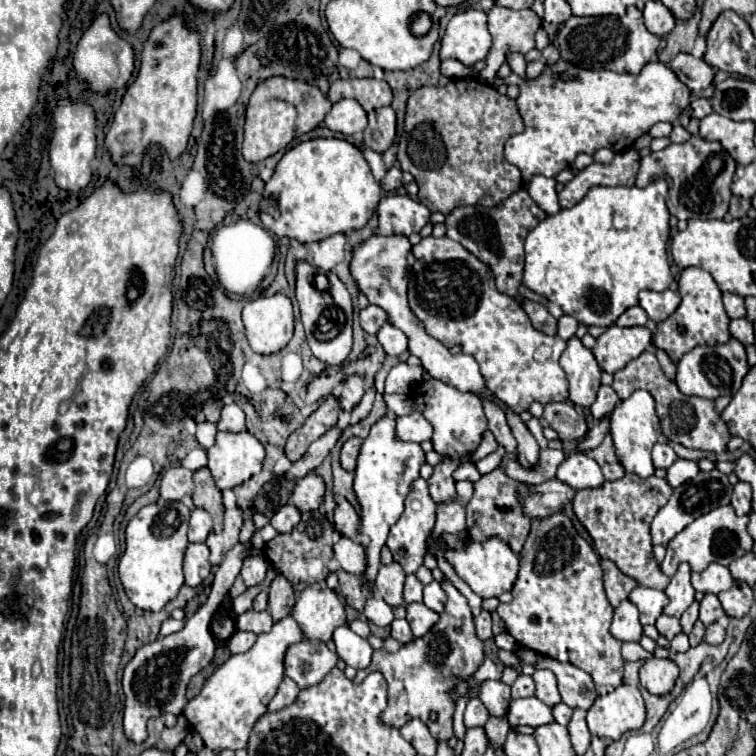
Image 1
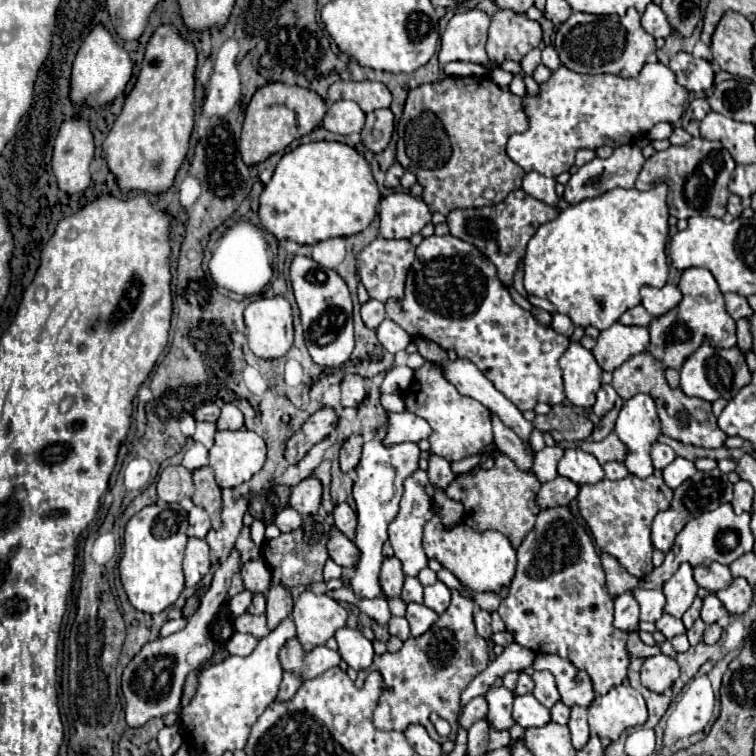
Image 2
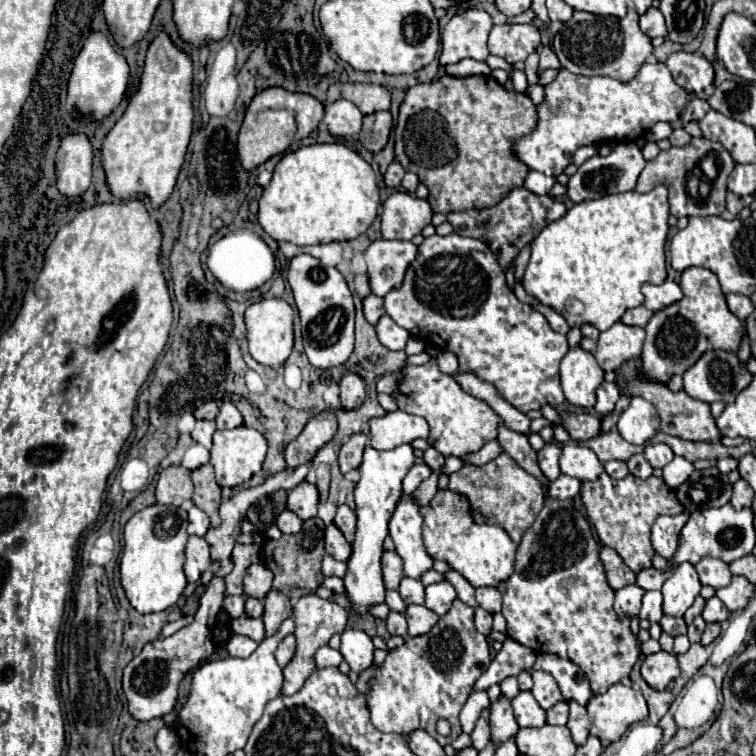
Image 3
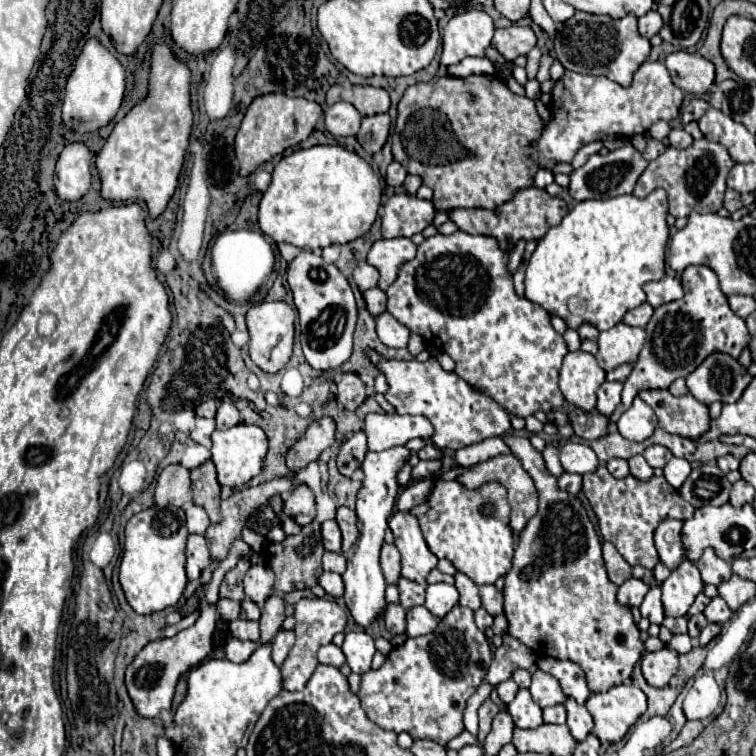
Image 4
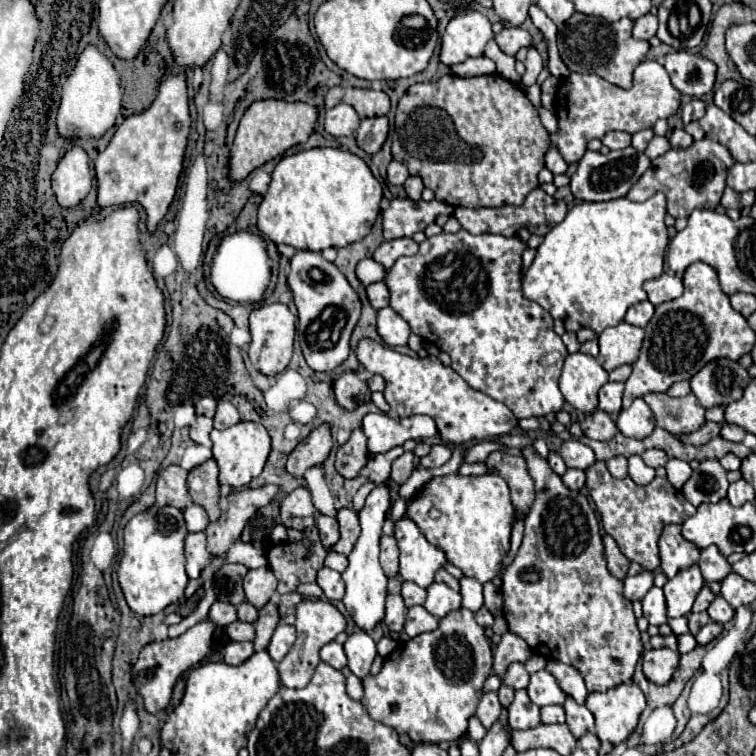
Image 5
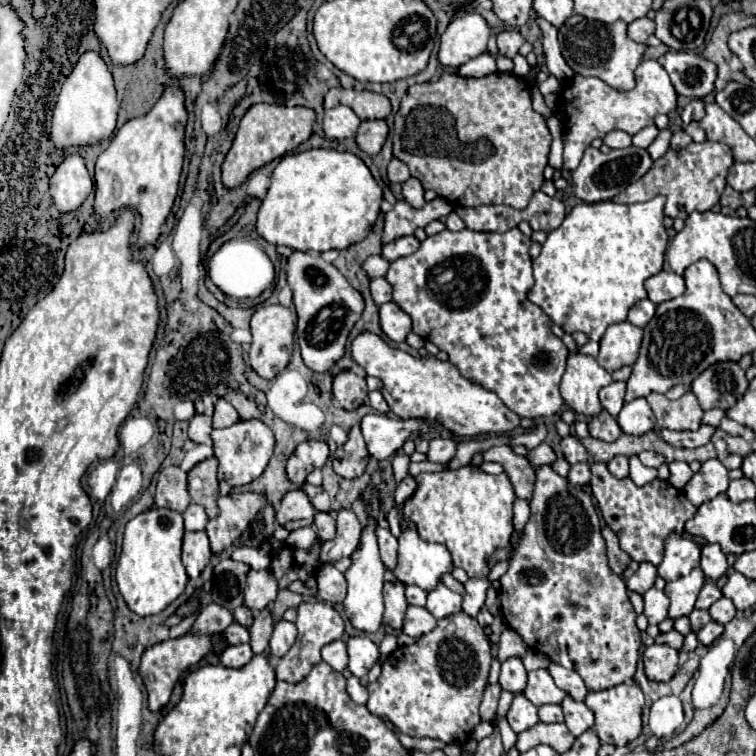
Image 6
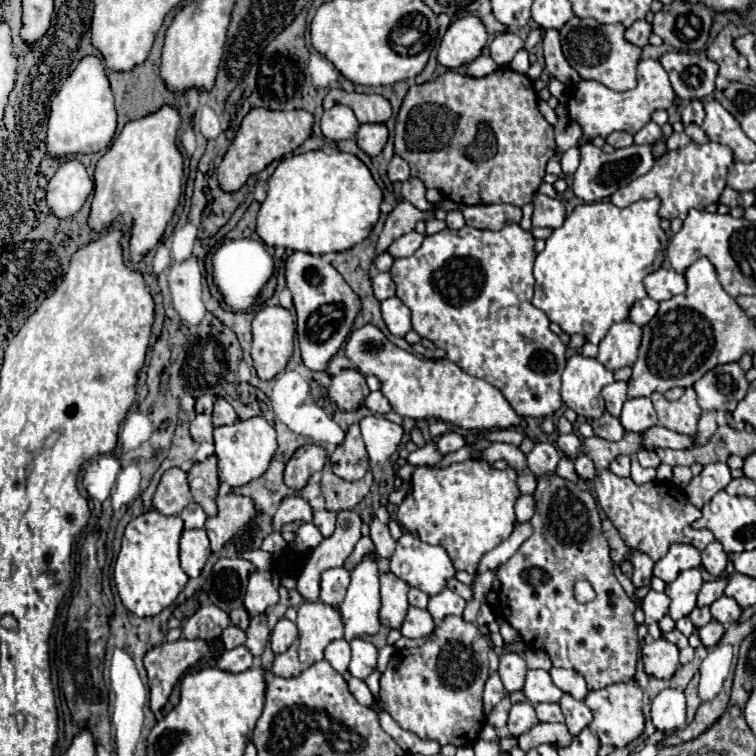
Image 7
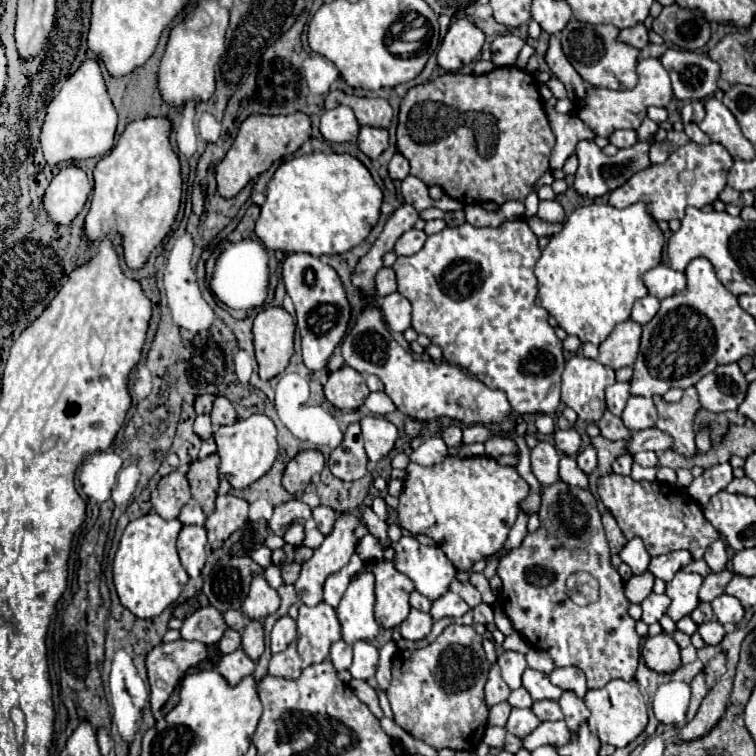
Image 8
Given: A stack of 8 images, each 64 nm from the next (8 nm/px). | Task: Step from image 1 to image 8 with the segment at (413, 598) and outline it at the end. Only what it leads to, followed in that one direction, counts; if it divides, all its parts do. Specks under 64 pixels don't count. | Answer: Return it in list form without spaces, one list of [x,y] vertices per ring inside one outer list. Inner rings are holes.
[[[414,590],[414,592],[410,594],[410,606],[416,608],[416,610],[422,610],[422,612],[428,612],[430,606],[432,606],[432,602],[430,602],[426,596],[422,596],[420,592]]]

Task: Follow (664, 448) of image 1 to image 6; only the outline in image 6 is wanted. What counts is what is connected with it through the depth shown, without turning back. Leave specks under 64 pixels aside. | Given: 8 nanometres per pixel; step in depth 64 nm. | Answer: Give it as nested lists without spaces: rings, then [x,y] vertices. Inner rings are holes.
[[[640,452],[638,458],[640,458],[640,462],[644,466],[652,466],[652,468],[658,468],[658,466],[662,466],[666,462],[664,456],[660,456],[658,452]]]

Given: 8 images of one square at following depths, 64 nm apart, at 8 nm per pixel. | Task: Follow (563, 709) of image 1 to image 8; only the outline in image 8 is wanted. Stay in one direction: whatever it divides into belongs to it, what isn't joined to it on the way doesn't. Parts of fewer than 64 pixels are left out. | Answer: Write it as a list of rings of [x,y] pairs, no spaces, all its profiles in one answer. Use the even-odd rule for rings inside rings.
[[[552,700],[534,702],[532,710],[540,720],[564,720],[564,714],[562,714],[558,702],[552,702]]]

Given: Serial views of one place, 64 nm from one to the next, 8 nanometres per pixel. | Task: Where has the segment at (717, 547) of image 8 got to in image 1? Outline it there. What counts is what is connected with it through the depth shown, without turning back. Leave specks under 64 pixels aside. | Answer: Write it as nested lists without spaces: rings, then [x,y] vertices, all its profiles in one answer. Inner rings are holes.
[[[710,564],[706,570],[692,574],[694,590],[704,592],[704,594],[720,594],[732,588],[732,584],[734,584],[734,578],[730,570],[720,564]]]

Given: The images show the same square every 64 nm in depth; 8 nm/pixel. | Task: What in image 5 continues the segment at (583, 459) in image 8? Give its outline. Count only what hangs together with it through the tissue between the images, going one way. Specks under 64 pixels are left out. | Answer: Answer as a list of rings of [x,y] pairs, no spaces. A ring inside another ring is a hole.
[[[570,468],[570,470],[566,470],[566,474],[562,476],[562,482],[564,482],[564,486],[570,488],[570,490],[580,490],[580,488],[584,488],[586,474],[584,474],[582,470]]]

